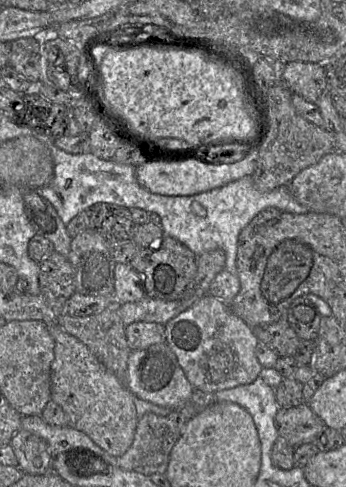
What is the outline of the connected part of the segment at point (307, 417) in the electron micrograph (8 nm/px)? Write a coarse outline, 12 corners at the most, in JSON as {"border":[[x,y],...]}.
{"border":[[307,403],[280,408],[279,438],[293,448],[327,427]]}

